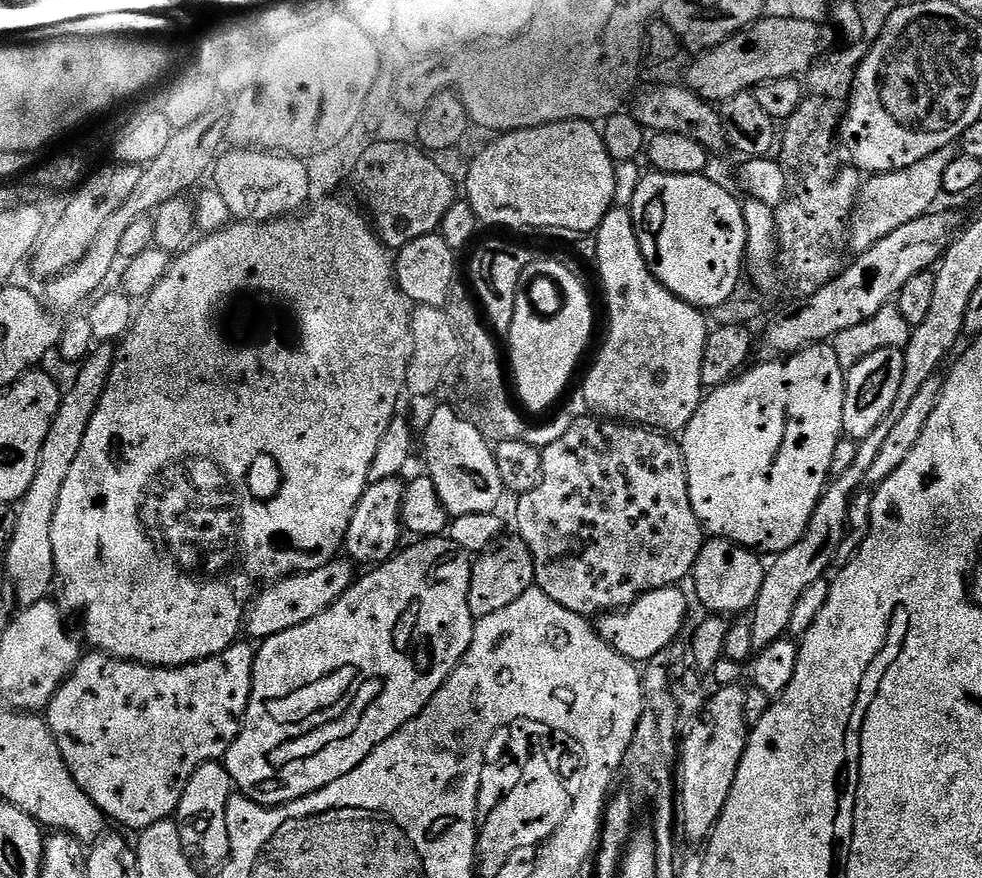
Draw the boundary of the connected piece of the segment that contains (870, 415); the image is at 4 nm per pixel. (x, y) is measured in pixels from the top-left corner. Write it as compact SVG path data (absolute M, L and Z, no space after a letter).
M899 348L878 350L853 368L847 369L844 385L844 419L845 437L857 442L867 438L877 426L887 419L894 402L898 398L898 390L902 390L904 374L904 353Z

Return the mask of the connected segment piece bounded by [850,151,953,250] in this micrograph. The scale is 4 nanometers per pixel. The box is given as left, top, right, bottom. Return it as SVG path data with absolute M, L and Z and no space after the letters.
M947 151L937 152L935 156L922 158L906 170L881 172L867 177L860 185L860 197L852 213L850 225L850 244L859 250L873 248L880 240L885 240L898 226L914 222L914 218L927 216L937 207L936 199L941 199L944 190L944 175L953 157Z

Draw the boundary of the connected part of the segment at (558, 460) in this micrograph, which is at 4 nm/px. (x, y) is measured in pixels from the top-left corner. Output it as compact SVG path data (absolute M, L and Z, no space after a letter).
M585 414L574 421L570 430L558 439L558 442L553 442L542 449L542 482L537 488L530 490L515 501L515 531L524 539L526 546L530 546L530 554L534 558L534 570L536 571L535 587L550 594L550 598L554 598L558 606L566 606L566 610L579 616L596 618L601 614L629 608L638 597L653 592L655 588L671 588L691 577L692 567L695 566L698 554L702 550L706 532L699 518L694 514L694 506L690 506L683 447L677 441L675 444L672 440L675 439L655 430L629 426L623 422L609 422L595 415Z

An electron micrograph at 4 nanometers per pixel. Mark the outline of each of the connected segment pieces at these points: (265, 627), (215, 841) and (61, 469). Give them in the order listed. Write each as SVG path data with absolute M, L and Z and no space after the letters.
M337 558L318 570L300 572L297 576L285 576L282 580L269 583L250 605L246 632L253 636L253 641L263 642L274 634L282 634L282 630L294 630L294 626L310 622L310 618L322 614L331 604L338 602L338 598L352 588L357 576L357 565L351 559Z
M220 762L202 765L194 774L194 778L186 782L186 794L182 794L182 802L176 808L174 819L182 846L189 853L197 852L204 860L216 860L219 856L227 857L231 853L226 810L232 795L232 779L227 768Z
M100 346L79 365L80 373L72 384L72 392L65 391L60 401L60 409L50 426L50 434L46 434L46 442L42 442L42 454L38 454L38 474L34 474L34 482L30 490L26 490L23 500L16 508L14 522L14 538L10 538L10 546L3 553L2 560L8 569L6 575L16 590L16 602L20 608L29 608L38 602L49 599L52 584L57 583L56 563L54 562L54 542L50 539L50 526L54 526L54 510L58 510L58 498L62 494L62 486L70 469L74 467L74 458L78 458L78 450L82 450L82 438L86 438L86 430L90 426L90 418L98 410L112 373L112 366L116 363L116 352L111 347Z

